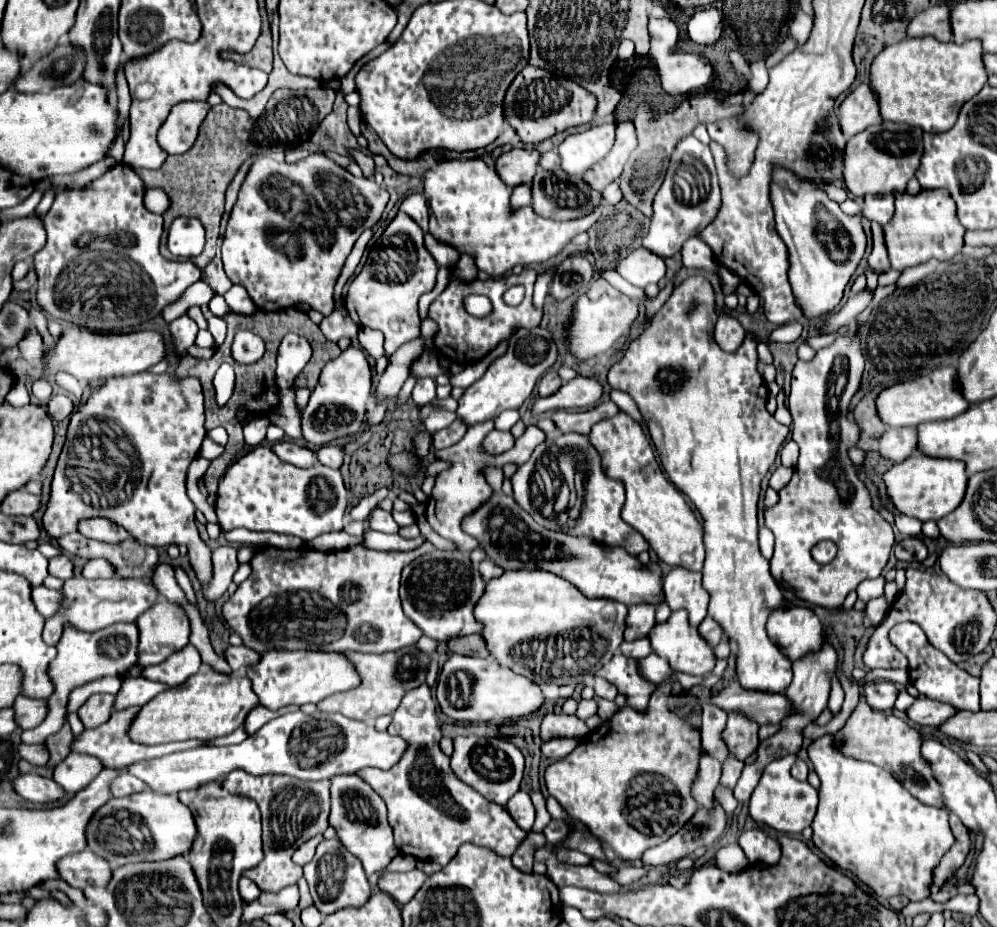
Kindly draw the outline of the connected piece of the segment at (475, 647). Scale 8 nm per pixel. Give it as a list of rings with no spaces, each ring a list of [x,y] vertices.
[[[478,634],[450,640],[450,642],[448,642],[448,650],[450,650],[452,654],[466,654],[466,656],[478,656],[478,658],[488,656],[486,646],[482,644],[482,638],[480,638]]]

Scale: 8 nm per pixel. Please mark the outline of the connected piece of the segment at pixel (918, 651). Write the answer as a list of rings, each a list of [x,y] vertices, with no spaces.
[[[914,622],[896,624],[890,630],[890,642],[908,658],[908,662],[910,662],[908,676],[920,694],[924,694],[926,698],[950,704],[956,710],[970,710],[970,712],[980,710],[980,704],[978,704],[978,700],[980,700],[980,696],[978,696],[980,678],[968,674],[958,664],[954,664],[946,656],[942,656],[942,652],[934,650],[932,644],[924,638],[924,632],[922,632],[922,628],[918,628],[918,624],[914,624]]]

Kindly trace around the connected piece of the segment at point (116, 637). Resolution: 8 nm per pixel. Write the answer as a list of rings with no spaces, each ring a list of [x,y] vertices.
[[[112,624],[104,630],[98,632],[78,632],[74,628],[66,628],[60,642],[56,644],[58,656],[52,660],[50,668],[48,668],[48,678],[54,686],[52,696],[46,698],[46,706],[48,706],[48,714],[46,720],[32,728],[22,732],[22,742],[24,744],[40,744],[46,740],[46,736],[58,732],[62,728],[62,724],[66,722],[66,700],[68,700],[68,692],[80,684],[86,684],[90,680],[96,678],[104,678],[104,676],[122,676],[124,672],[128,672],[134,664],[136,664],[136,652],[138,652],[138,628],[136,624]]]

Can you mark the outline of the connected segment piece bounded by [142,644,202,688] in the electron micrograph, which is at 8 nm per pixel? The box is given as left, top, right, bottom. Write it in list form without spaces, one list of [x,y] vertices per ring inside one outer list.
[[[188,644],[186,648],[174,652],[174,656],[170,656],[170,660],[144,668],[142,676],[146,680],[160,682],[160,684],[166,684],[168,688],[174,688],[174,686],[184,684],[190,676],[194,676],[200,670],[200,664],[202,664],[202,660],[198,656],[198,650],[192,644]]]

